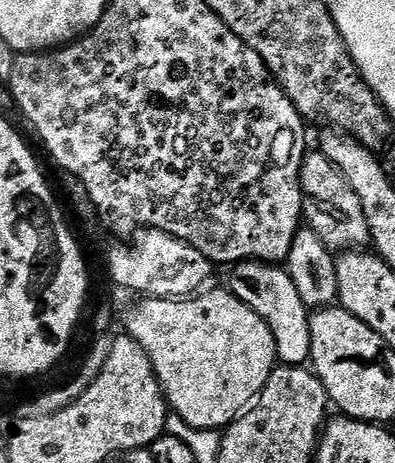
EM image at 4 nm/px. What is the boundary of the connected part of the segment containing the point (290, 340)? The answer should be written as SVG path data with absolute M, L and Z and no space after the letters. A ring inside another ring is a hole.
M247 260L233 265L229 291L239 296L272 330L274 350L282 364L305 365L310 359L312 334L310 333L310 312L306 303L296 291L296 282L287 274L285 267Z

